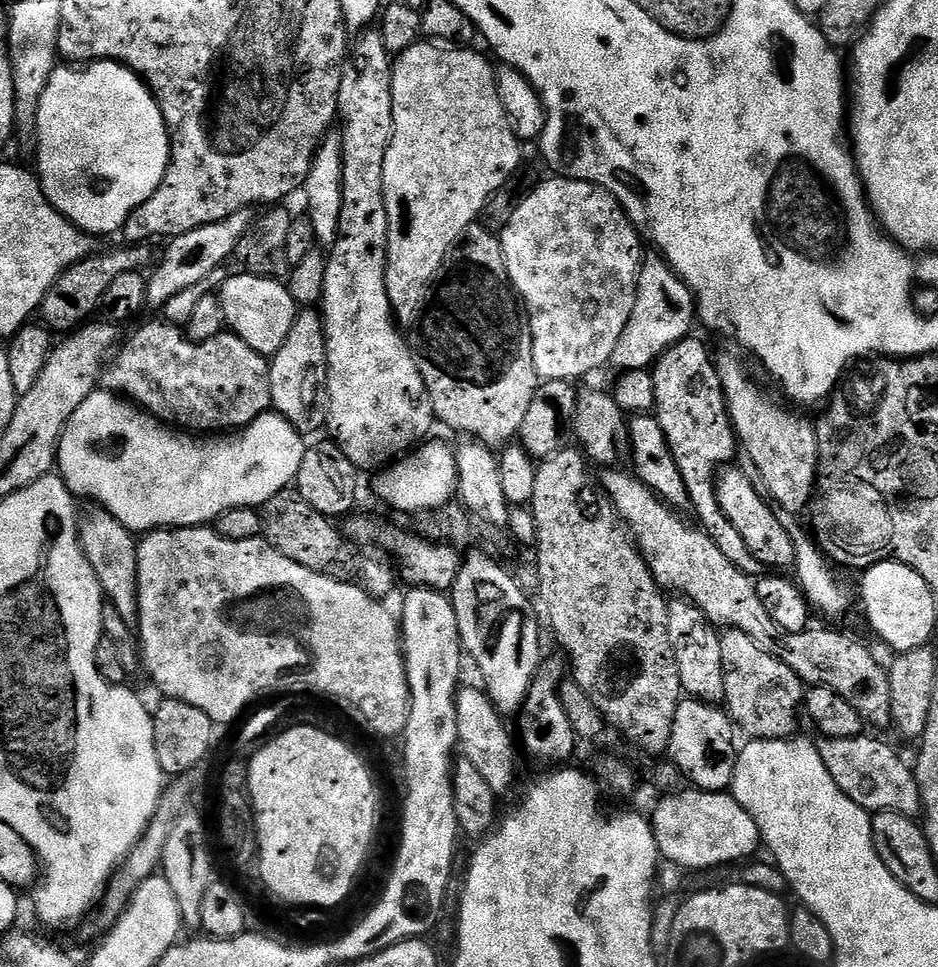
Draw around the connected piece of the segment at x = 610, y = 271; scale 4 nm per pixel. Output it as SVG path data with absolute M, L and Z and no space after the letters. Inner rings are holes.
M555 179L538 185L513 210L502 243L518 265L518 274L524 276L525 289L534 305L541 377L545 381L576 382L579 376L588 376L608 363L611 365L624 342L642 292L640 275L644 272L645 241L609 189L585 180Z

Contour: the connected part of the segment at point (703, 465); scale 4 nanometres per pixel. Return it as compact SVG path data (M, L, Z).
M689 338L677 344L672 352L661 359L658 368L664 371L664 377L661 375L658 380L658 419L684 471L690 502L696 506L701 520L699 523L714 538L726 558L730 558L730 562L734 562L749 576L759 577L762 565L756 559L755 552L748 547L748 541L742 538L742 534L728 520L714 483L716 468L728 466L723 464L735 458L736 448L738 452L738 437L732 419L728 416L728 402L724 399L717 361L712 361L702 341Z

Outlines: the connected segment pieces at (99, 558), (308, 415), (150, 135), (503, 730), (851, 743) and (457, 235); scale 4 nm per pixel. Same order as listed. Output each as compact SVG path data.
M92 502L87 507L88 513L80 516L80 545L86 554L86 562L90 562L90 570L94 570L98 578L105 601L122 614L122 622L139 625L137 537L102 505Z
M304 310L296 317L290 338L270 360L272 408L284 416L301 434L327 429L332 415L330 398L330 366L328 365L328 335L324 333L321 313Z
M93 62L77 68L57 67L42 94L42 102L38 102L35 144L35 171L45 200L74 227L93 238L123 229L126 218L158 190L172 154L168 127L151 90L136 73L123 64L111 62Z
M465 687L458 696L458 707L460 709L460 739L462 741L462 752L464 752L463 755L470 763L473 763L474 766L478 768L479 773L482 774L484 778L486 778L487 782L489 782L490 786L493 787L493 790L497 794L503 794L503 792L510 791L511 788L514 787L516 784L516 748L518 752L517 741L516 744L514 741L512 741L512 736L510 733L508 733L508 728L506 725L504 725L503 718L500 717L500 715L502 715L501 709L497 707L497 705L492 703L492 697L488 695L487 691L480 689L479 692L479 690L476 688L467 688L468 687Z
M865 734L853 740L829 740L821 739L818 744L822 758L826 762L826 768L838 786L858 806L862 806L869 812L900 812L903 816L919 817L922 812L922 799L920 796L920 783L916 781L916 773L908 764L887 744L884 740L875 740L871 734Z
M421 39L419 44L408 48L395 57L392 70L392 97L394 98L394 126L395 133L392 137L392 145L388 148L388 160L384 163L384 199L390 209L390 216L393 221L400 220L400 225L394 228L394 264L396 260L396 276L394 272L394 284L400 287L400 292L412 304L427 305L430 300L430 293L434 285L441 279L445 271L444 263L448 255L456 248L456 243L468 232L468 227L480 216L480 211L492 200L495 192L504 188L504 183L515 174L520 168L520 159L524 152L522 141L514 127L514 121L509 115L508 108L504 104L504 97L500 90L498 71L480 52L475 52L472 46L445 46L440 42L433 42L431 39Z

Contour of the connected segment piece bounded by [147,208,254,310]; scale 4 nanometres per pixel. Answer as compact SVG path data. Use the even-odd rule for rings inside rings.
M244 208L238 214L226 218L222 222L214 222L206 226L198 226L181 236L173 236L167 241L168 249L164 257L155 265L156 273L147 277L148 304L163 309L170 298L176 294L182 294L182 290L199 288L205 282L207 276L212 276L228 259L236 256L236 247L244 241L244 237L254 227L254 214L252 208Z

